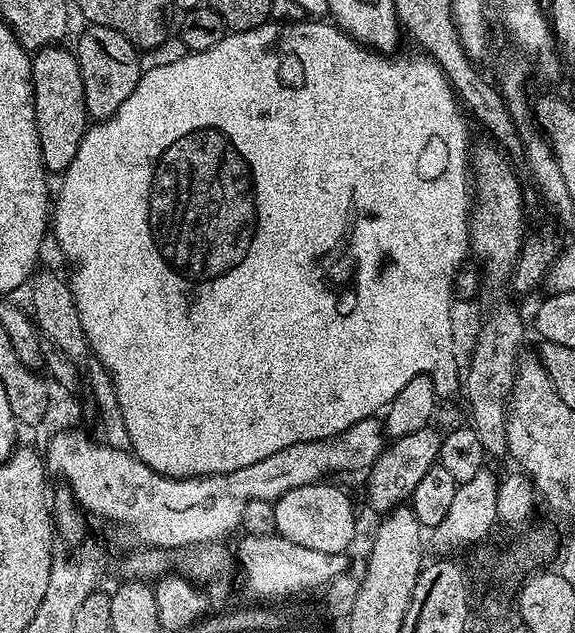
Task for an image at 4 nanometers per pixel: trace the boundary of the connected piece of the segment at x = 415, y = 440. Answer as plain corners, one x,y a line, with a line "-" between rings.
429,424
387,443
381,456
378,456
374,465
369,468
367,476
370,477
366,480
366,500
378,514
391,512
409,501
417,483
424,478
431,466
437,463
442,437
440,431

